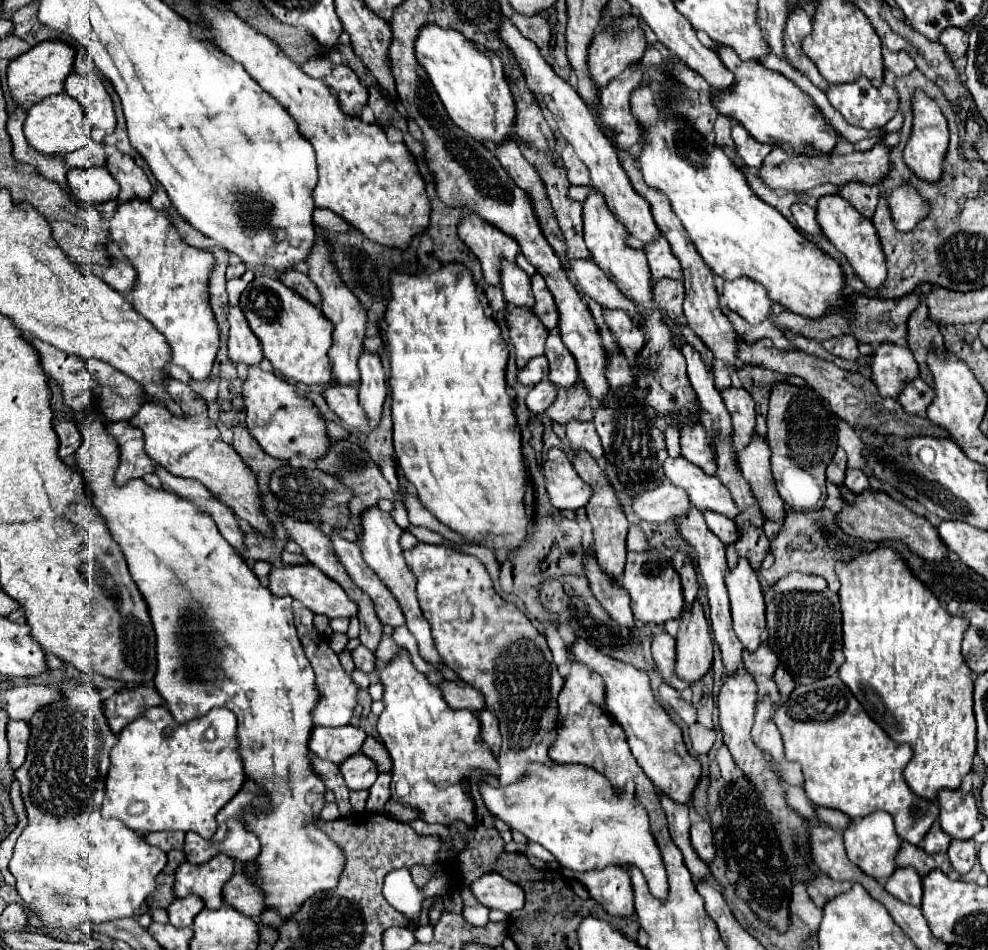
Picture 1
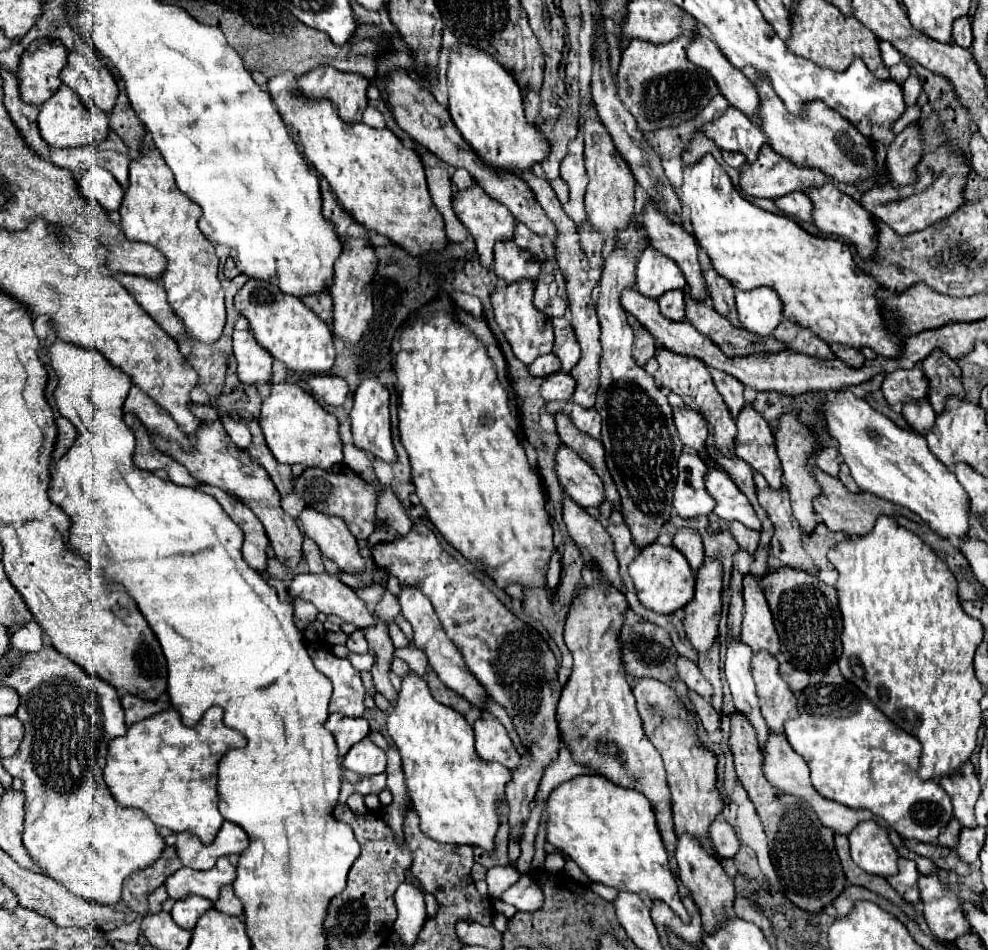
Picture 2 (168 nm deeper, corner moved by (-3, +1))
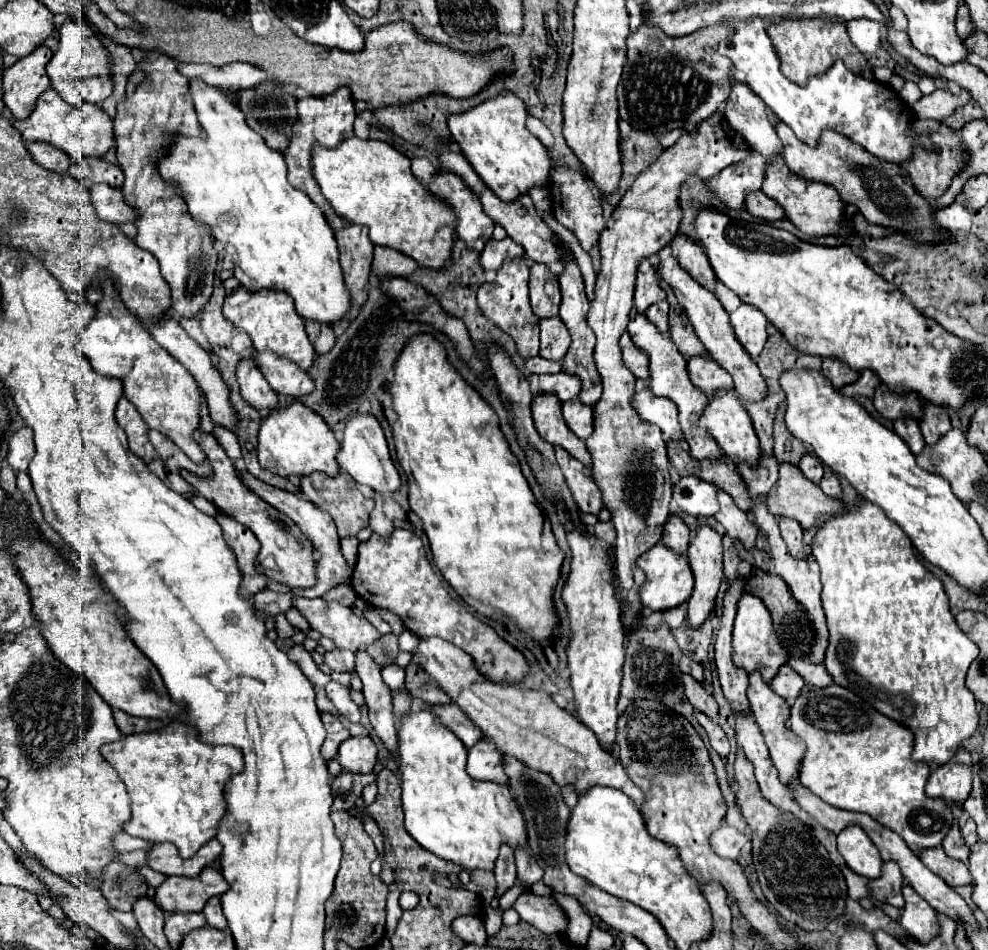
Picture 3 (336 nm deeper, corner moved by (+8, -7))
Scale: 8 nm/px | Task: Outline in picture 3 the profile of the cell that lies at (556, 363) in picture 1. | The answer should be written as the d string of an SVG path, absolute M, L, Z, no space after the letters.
M559 316L541 320L541 352L539 352L539 356L547 358L547 360L561 360L569 348L569 342L571 342L569 332L567 332L565 324L559 320Z

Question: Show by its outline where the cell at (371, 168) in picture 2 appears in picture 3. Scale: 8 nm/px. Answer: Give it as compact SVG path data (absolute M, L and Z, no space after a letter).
M351 136L339 144L337 150L327 150L315 142L311 168L333 210L347 222L367 226L373 244L407 254L423 268L445 266L455 236L455 214L451 206L417 182L405 154L397 152L387 142Z

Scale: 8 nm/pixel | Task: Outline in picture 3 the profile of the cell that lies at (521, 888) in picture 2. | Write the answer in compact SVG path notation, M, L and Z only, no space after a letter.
M533 892L521 894L511 906L521 920L539 928L545 934L563 934L567 932L567 916L553 898L543 898Z

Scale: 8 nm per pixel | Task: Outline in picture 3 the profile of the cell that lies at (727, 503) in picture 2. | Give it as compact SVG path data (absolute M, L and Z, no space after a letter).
M719 492L717 494L717 500L719 500L719 512L715 514L715 520L723 524L723 528L727 530L727 536L733 538L733 540L739 540L747 550L755 546L755 538L759 534L757 526L749 520L749 516L739 510L735 506L735 502L729 498L729 494L723 494Z

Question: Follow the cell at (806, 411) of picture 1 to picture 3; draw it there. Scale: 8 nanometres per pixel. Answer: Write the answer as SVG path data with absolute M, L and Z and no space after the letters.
M777 516L779 528L781 528L781 536L789 548L789 552L797 558L805 558L805 548L803 548L803 528L799 526L799 522L795 522L793 518L785 518L785 516Z

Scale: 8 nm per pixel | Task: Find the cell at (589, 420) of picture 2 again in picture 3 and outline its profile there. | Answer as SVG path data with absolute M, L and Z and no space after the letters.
M577 398L569 400L563 404L563 418L565 418L565 424L581 440L587 440L591 436L593 432L593 408L591 406L577 402Z

